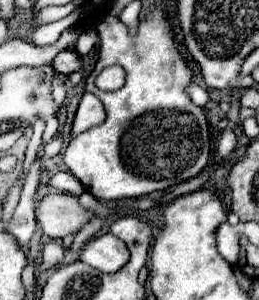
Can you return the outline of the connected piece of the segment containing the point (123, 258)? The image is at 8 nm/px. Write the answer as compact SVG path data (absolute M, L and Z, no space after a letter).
M111 232L91 238L79 252L79 260L101 270L101 272L117 272L129 260L129 250L123 240L115 238Z

